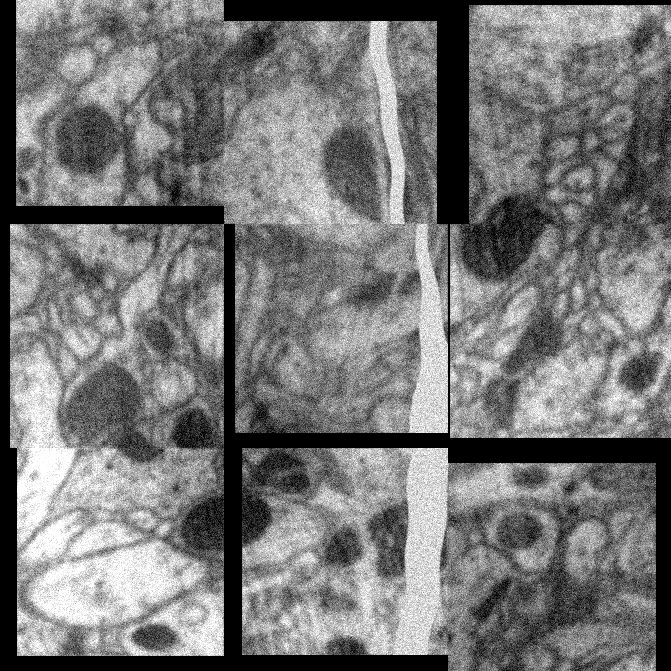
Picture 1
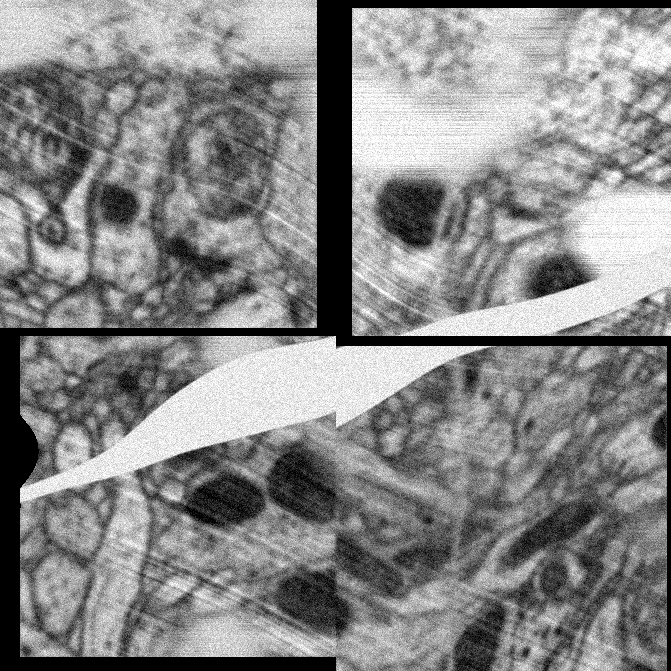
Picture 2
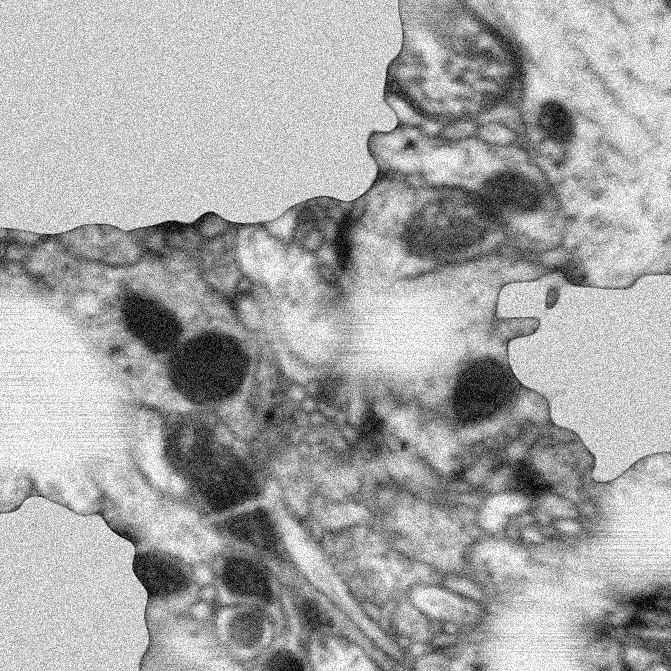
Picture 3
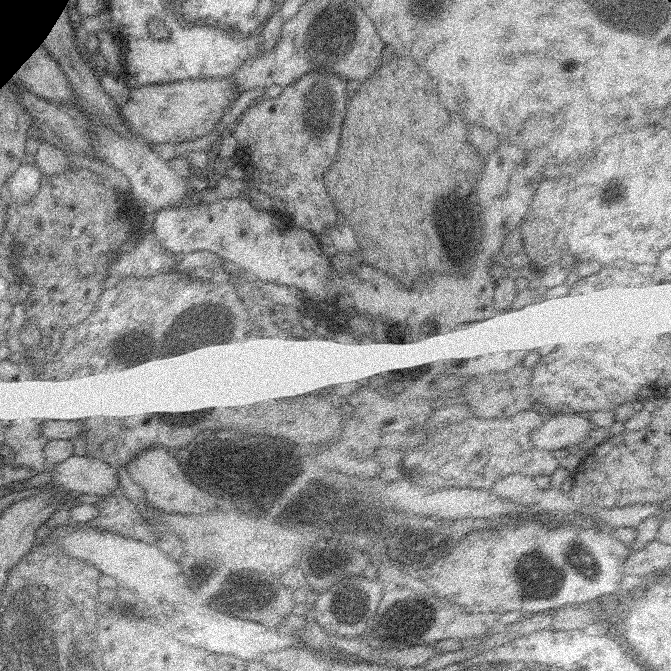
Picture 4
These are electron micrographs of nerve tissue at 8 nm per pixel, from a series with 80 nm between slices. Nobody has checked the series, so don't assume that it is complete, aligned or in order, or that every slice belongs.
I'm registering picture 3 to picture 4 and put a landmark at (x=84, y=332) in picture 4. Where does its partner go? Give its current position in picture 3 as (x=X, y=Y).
(x=112, y=279)

